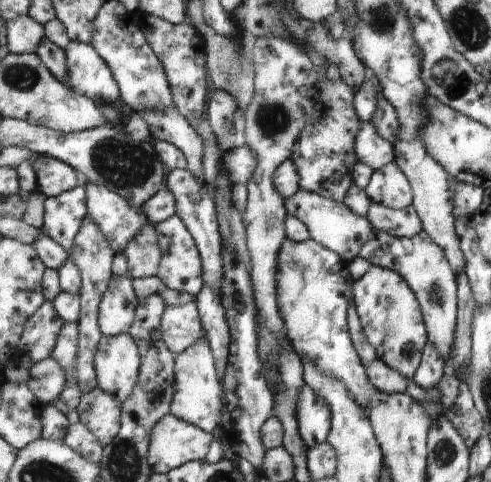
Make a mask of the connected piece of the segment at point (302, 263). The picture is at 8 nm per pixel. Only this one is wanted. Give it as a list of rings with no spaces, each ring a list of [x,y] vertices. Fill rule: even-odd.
[[[286,238],[277,254],[277,301],[284,321],[285,338],[298,354],[301,362],[307,359],[324,374],[330,375],[346,387],[348,396],[368,417],[375,386],[366,376],[349,335],[347,312],[353,282],[348,264],[338,253],[324,248],[315,240],[294,242]]]

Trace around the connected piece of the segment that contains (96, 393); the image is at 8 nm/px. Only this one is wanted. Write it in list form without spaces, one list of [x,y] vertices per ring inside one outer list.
[[[100,387],[83,393],[75,410],[79,420],[105,447],[117,434],[121,425],[121,404],[112,393]]]

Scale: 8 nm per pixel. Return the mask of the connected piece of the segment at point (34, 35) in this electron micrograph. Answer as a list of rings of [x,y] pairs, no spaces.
[[[28,14],[10,19],[6,28],[9,52],[14,54],[34,53],[45,36],[44,26]]]

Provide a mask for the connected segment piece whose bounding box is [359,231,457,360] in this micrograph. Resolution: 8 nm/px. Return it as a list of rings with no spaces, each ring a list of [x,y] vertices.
[[[420,231],[415,237],[402,237],[386,242],[382,232],[372,232],[372,236],[362,245],[359,256],[372,265],[378,265],[397,272],[410,287],[419,302],[427,340],[437,348],[444,359],[449,355],[457,319],[457,276],[452,272],[443,250],[434,244],[427,234]]]

